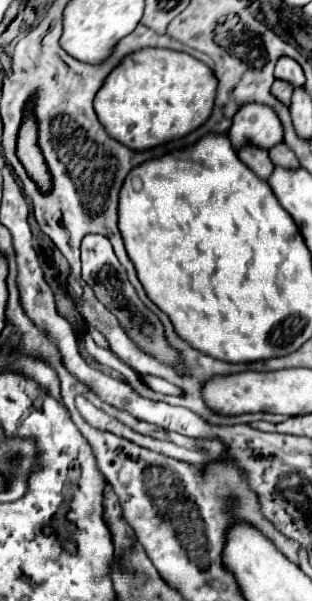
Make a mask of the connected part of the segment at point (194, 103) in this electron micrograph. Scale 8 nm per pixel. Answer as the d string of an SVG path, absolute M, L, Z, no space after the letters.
M144 47L126 55L120 61L120 65L110 71L106 81L102 83L102 89L98 91L98 97L94 99L94 109L106 133L110 133L110 137L122 141L130 149L142 151L172 139L180 139L190 131L194 131L196 127L200 127L212 113L216 85L218 81L212 69L202 61L194 59L192 55L172 51L172 49L162 49L162 47Z

